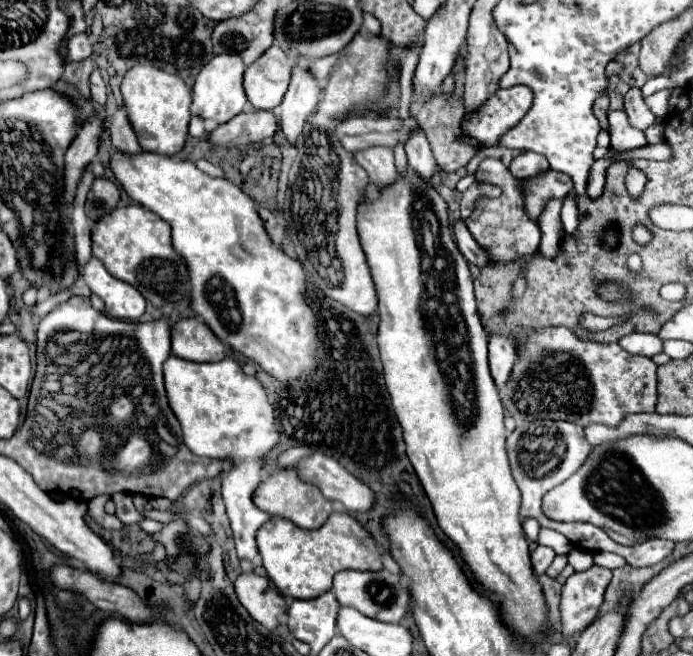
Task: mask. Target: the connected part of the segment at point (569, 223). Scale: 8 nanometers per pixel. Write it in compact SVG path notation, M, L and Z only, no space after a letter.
M568 193L562 203L562 227L568 235L576 235L580 223L580 213L578 213L578 203L576 203L576 193Z

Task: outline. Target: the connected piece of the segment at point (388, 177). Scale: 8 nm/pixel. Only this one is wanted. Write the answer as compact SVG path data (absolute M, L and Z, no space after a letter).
M368 147L354 151L354 159L366 169L370 181L376 187L384 183L392 183L396 179L396 165L394 165L394 149L392 147Z

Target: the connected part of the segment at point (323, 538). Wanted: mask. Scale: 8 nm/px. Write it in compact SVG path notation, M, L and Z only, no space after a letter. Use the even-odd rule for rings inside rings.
M332 513L330 519L316 531L306 531L296 527L288 519L272 517L260 527L256 541L268 577L284 597L316 599L318 595L330 591L332 577L338 571L382 569L380 553L372 535L368 535L348 513Z

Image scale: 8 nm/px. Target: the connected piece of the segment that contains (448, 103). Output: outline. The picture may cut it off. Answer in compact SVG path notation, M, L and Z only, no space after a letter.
M458 71L456 73L456 93L454 93L454 97L446 99L440 93L436 93L434 103L426 103L426 105L418 107L418 113L416 113L416 119L418 119L420 127L426 131L426 137L430 141L432 151L434 151L434 159L436 159L438 167L446 173L458 171L460 167L464 167L476 155L476 149L472 145L460 141L464 137L464 131L460 129L460 119L464 115L464 111L462 111L462 85L464 85L464 73Z

